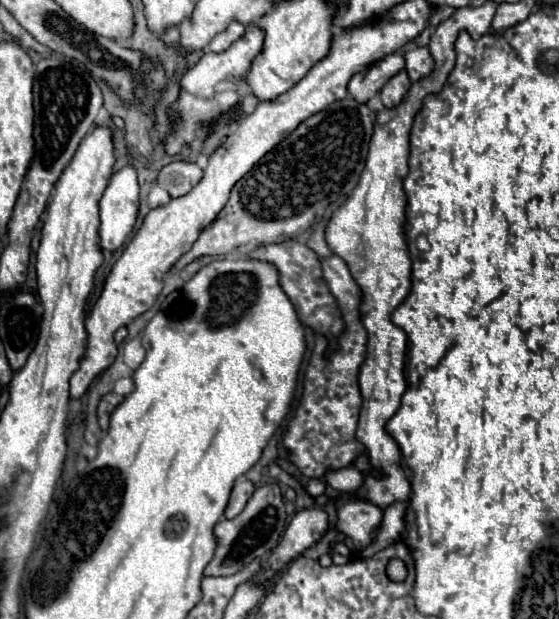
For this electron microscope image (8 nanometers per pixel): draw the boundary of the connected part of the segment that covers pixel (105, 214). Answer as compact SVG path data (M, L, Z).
M126 166L122 170L118 170L112 178L108 188L102 194L100 200L100 246L102 250L114 252L118 250L128 234L132 232L134 224L136 224L136 216L138 216L138 180L136 180L136 170L132 166Z

